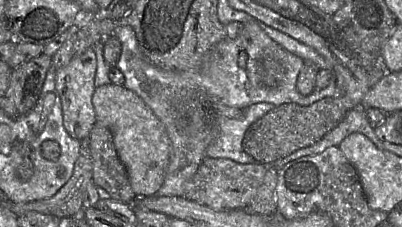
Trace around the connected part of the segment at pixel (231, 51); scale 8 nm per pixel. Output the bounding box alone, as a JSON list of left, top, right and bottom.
[112,20,339,197]

